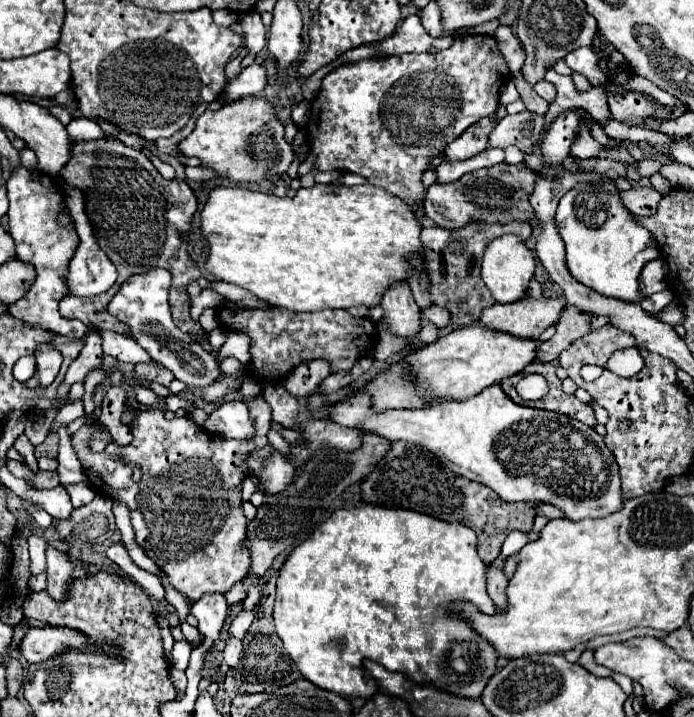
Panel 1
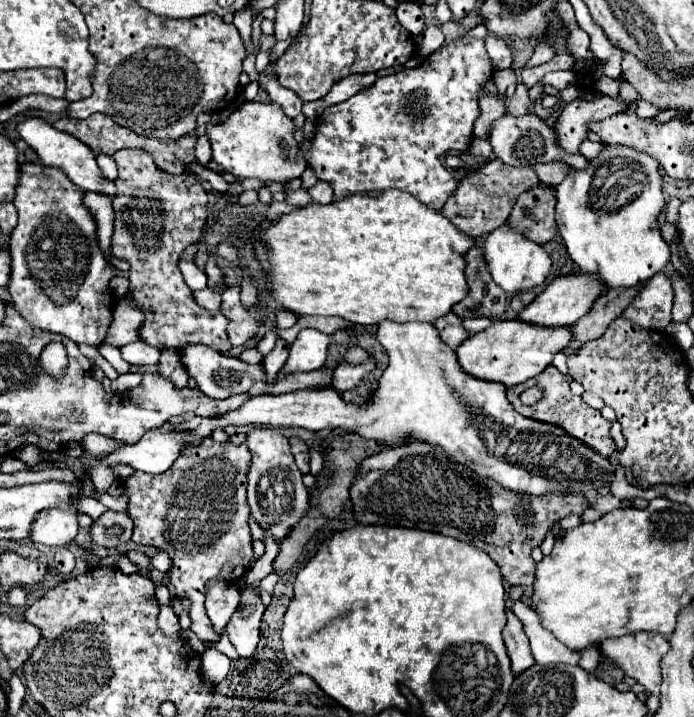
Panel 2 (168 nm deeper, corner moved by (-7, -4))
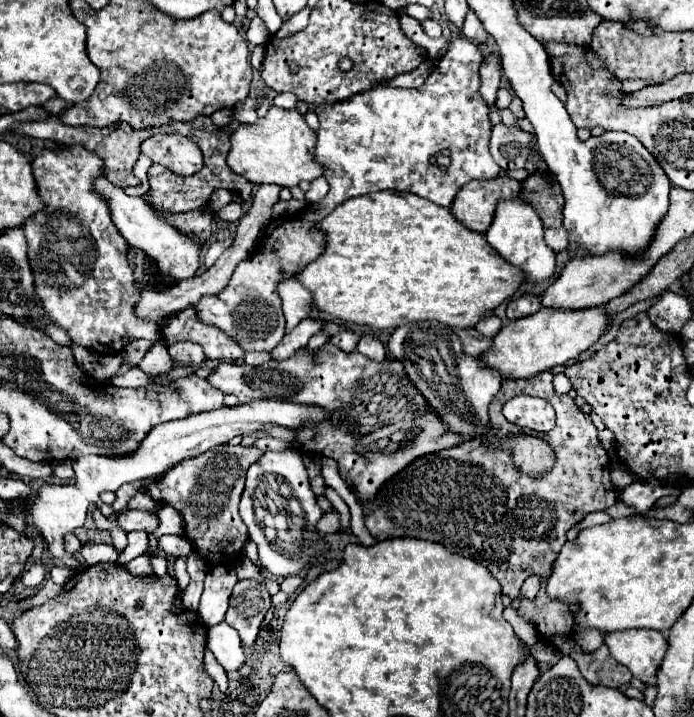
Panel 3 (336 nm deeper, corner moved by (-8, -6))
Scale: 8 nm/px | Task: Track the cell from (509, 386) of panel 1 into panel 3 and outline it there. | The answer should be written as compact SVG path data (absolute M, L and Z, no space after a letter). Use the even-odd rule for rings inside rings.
M551 372L529 380L503 380L501 390L489 406L489 418L499 430L499 436L519 432L503 416L503 404L517 394L533 394L555 406L557 426L551 432L539 434L557 454L557 466L545 478L533 480L521 476L513 468L507 452L491 450L487 440L473 438L455 448L413 460L385 482L371 502L363 504L363 516L375 540L395 536L423 538L481 562L499 580L503 594L511 598L519 598L525 578L537 574L541 578L541 590L535 600L521 598L517 614L535 624L539 636L549 642L549 636L557 632L563 636L573 632L573 622L565 616L565 604L549 600L545 594L545 580L549 578L553 560L567 542L565 532L583 520L585 514L613 506L617 502L617 490L611 484L609 456L597 436L599 430L591 416L579 410L573 398L553 390Z

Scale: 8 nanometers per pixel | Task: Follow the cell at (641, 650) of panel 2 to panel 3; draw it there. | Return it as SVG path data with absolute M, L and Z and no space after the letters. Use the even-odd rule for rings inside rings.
M621 630L605 634L611 656L625 664L635 678L655 686L657 670L667 652L667 640L657 630Z

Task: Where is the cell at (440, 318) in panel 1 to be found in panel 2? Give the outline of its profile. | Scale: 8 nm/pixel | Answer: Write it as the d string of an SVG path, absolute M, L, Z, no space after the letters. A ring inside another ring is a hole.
M466 318L466 320L464 320L464 326L466 326L472 334L476 334L476 332L480 332L480 330L486 330L490 324L492 324L492 320L486 320L486 318Z

